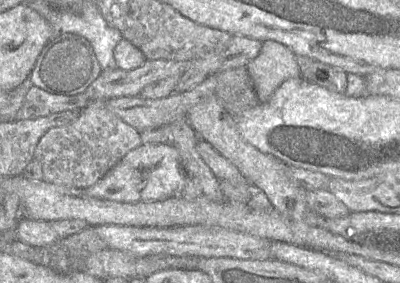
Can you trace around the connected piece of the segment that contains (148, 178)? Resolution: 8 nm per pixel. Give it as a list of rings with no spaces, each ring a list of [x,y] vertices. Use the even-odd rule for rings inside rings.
[[[142,144],[126,154],[102,178],[85,188],[94,198],[123,202],[155,202],[171,197],[180,197],[185,187],[185,177],[180,155],[170,144]]]

